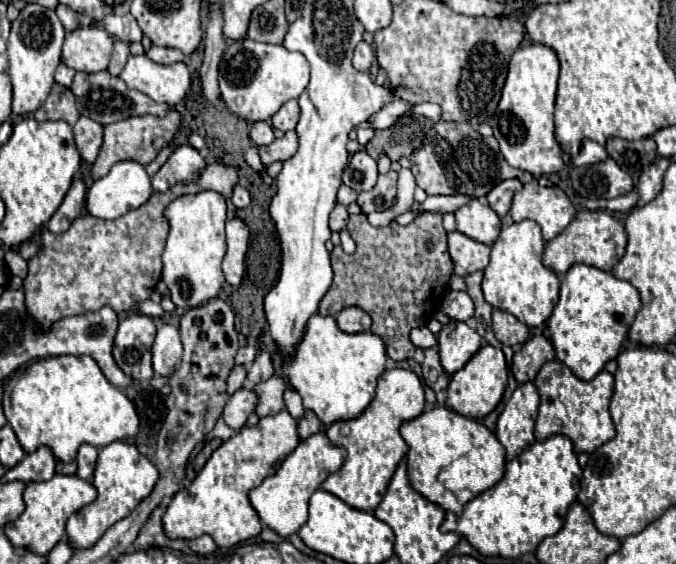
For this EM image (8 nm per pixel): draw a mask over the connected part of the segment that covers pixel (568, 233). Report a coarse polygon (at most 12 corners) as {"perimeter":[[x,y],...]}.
{"perimeter":[[582,209],[546,243],[542,263],[602,271],[622,259],[626,231],[606,211]]}

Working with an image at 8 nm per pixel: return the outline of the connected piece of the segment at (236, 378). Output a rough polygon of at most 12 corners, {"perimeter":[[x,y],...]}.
{"perimeter":[[236,365],[228,377],[228,395],[246,383],[244,365]]}

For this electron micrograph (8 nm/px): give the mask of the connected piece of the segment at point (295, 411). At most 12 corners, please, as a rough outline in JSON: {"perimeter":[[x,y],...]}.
{"perimeter":[[296,391],[284,395],[286,409],[294,419],[304,415],[302,397]]}

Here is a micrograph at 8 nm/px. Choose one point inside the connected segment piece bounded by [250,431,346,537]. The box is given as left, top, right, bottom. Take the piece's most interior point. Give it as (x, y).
(281, 502)

